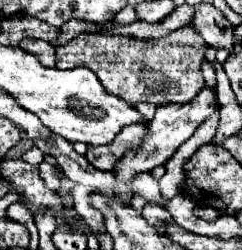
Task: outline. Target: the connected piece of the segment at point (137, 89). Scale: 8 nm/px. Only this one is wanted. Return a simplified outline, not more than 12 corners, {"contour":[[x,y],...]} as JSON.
{"contour":[[190,25],[150,41],[78,35],[56,67],[92,69],[132,105],[204,89]]}

